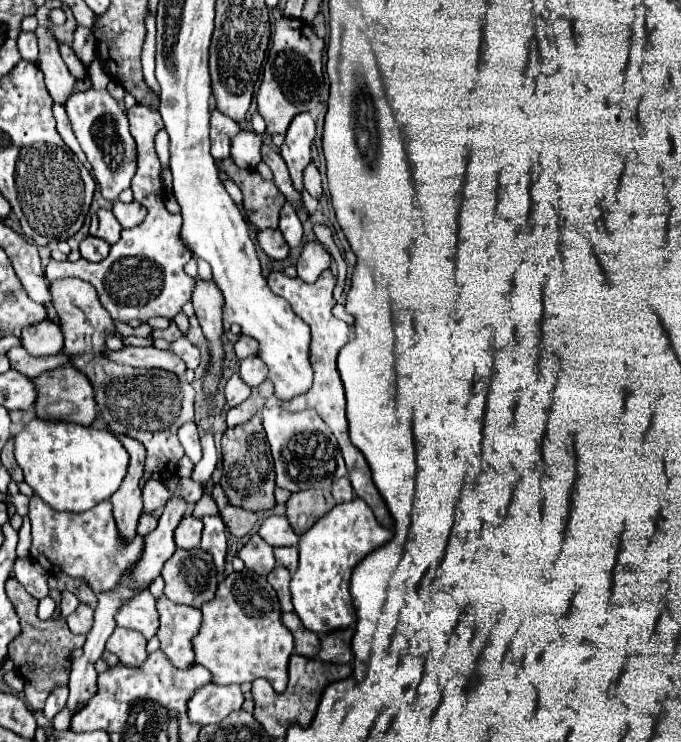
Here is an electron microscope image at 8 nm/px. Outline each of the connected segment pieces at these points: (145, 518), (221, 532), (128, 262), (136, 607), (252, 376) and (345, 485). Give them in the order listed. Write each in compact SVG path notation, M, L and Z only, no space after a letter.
M143 512L143 514L141 514L141 518L139 518L137 532L139 532L141 536L147 536L155 526L157 526L157 518L155 518L155 516L151 516L151 514L147 514L147 512Z
M207 516L203 518L203 536L201 536L201 550L207 550L217 564L217 572L223 574L225 570L225 554L227 554L227 536L225 536L225 522L221 516Z
M135 104L127 110L127 118L131 124L131 134L137 142L137 154L139 154L139 166L131 180L133 186L133 198L147 208L147 218L129 230L121 232L121 238L117 244L111 246L111 252L101 262L89 262L85 258L79 258L77 262L55 262L49 260L45 274L47 282L63 280L63 278L81 278L95 286L97 296L103 304L103 308L109 312L109 316L115 322L129 324L131 320L147 322L153 316L165 316L173 320L183 304L191 302L191 294L195 290L195 278L187 276L183 266L191 260L191 252L183 244L179 230L181 230L181 216L169 214L165 210L163 202L163 184L161 184L161 164L155 154L155 134L163 128L163 120L157 110L151 110L147 106Z
M149 588L143 590L143 594L135 594L131 602L125 602L119 608L119 614L115 614L115 622L119 627L137 630L151 640L159 628L159 614Z
M259 356L245 358L245 360L241 360L239 376L243 378L243 382L247 386L251 386L251 388L259 386L267 378L267 366L265 366L265 362Z
M339 478L339 482L333 484L331 492L333 492L335 502L347 502L353 498L353 488L351 488L351 482L347 478Z

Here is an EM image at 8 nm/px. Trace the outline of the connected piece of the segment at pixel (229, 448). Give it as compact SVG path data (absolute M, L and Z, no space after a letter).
M253 416L243 426L229 428L221 438L221 452L223 452L223 474L219 484L233 506L243 506L243 510L267 512L275 506L275 470L273 458L269 450L269 442L265 438L265 430L261 426L261 416Z

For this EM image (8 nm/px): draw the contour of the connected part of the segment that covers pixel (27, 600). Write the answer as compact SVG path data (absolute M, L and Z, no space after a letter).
M15 578L7 580L5 590L17 616L21 618L21 628L23 628L21 634L9 646L9 658L13 660L15 668L21 672L25 680L25 702L33 710L43 710L43 704L47 696L53 692L53 688L59 684L67 684L73 662L73 650L81 648L85 644L85 638L71 634L66 621L61 617L53 622L41 620L37 616L39 600L31 598L31 594L27 594L27 590Z

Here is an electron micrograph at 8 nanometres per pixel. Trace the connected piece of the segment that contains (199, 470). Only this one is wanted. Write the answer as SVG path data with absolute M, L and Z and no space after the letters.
M211 434L201 436L201 446L203 446L203 458L199 460L199 464L195 464L195 472L191 478L205 484L211 478L217 464L217 450L213 444L213 436Z

